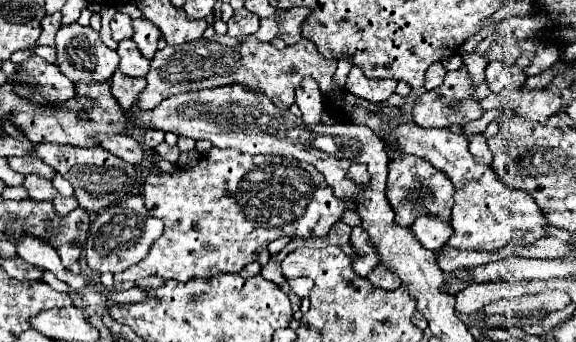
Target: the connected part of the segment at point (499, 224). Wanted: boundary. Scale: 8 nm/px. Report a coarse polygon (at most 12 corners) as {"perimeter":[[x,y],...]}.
{"perimeter":[[414,122],[386,150],[428,160],[456,186],[450,246],[498,250],[546,236],[544,214],[476,164],[464,134]]}

